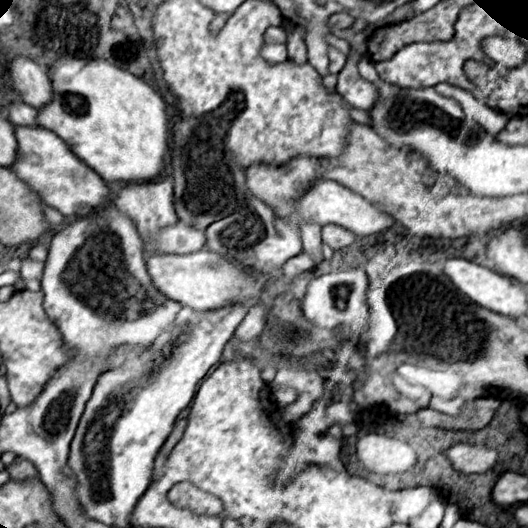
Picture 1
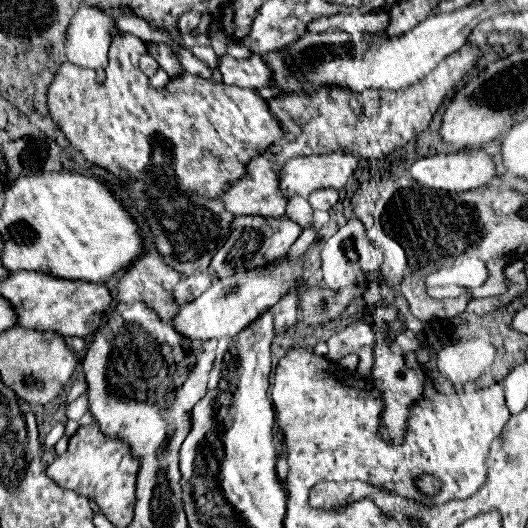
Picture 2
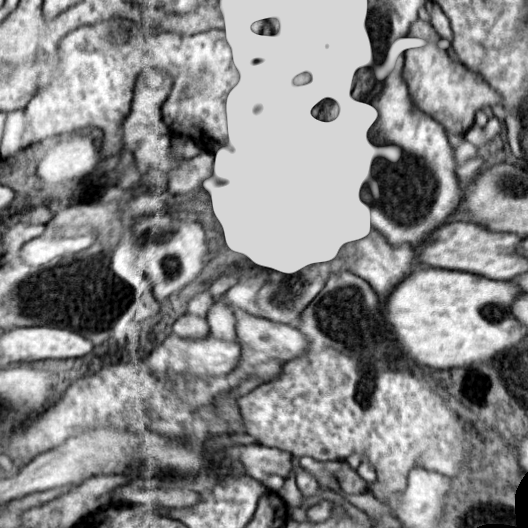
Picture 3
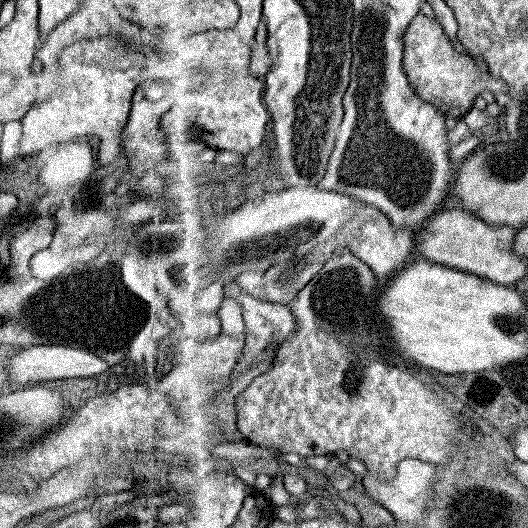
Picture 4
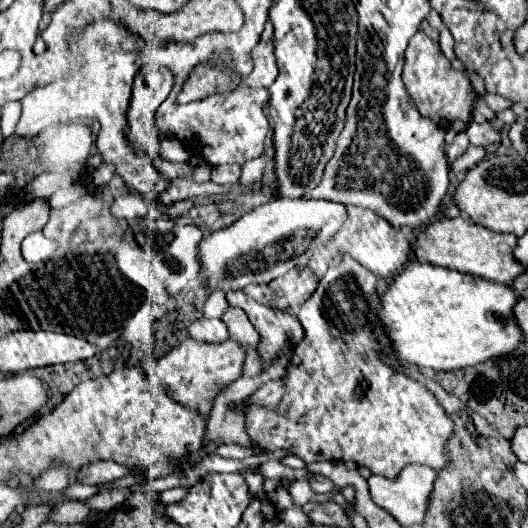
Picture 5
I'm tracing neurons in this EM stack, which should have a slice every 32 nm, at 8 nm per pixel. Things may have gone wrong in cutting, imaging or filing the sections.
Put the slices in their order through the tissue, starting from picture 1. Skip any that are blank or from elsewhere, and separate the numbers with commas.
1, 2, 3, 4, 5

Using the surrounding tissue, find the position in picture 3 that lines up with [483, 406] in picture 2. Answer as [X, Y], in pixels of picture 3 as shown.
[54, 117]

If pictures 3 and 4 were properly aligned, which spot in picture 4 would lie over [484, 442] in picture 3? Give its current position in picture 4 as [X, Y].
[484, 435]

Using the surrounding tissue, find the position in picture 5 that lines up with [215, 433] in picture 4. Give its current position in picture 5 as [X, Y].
[222, 434]

